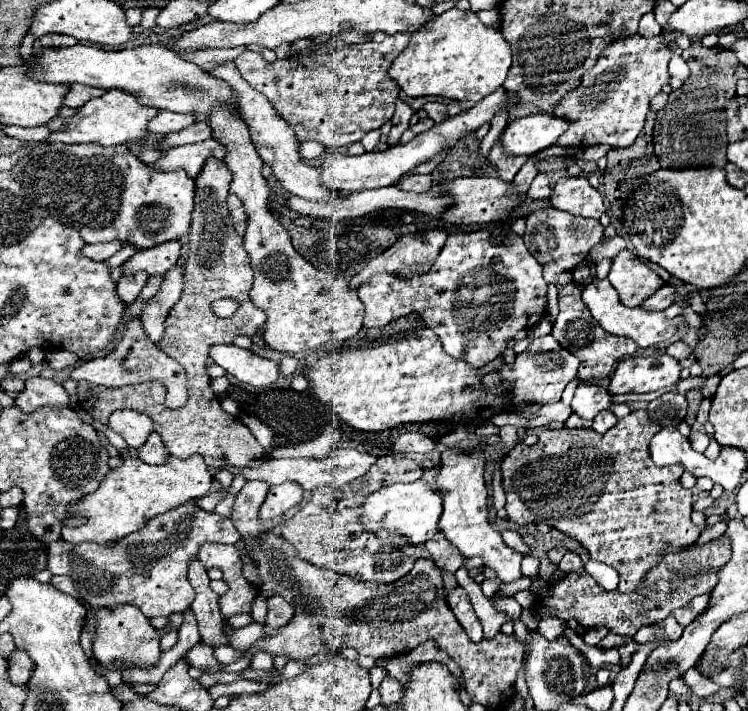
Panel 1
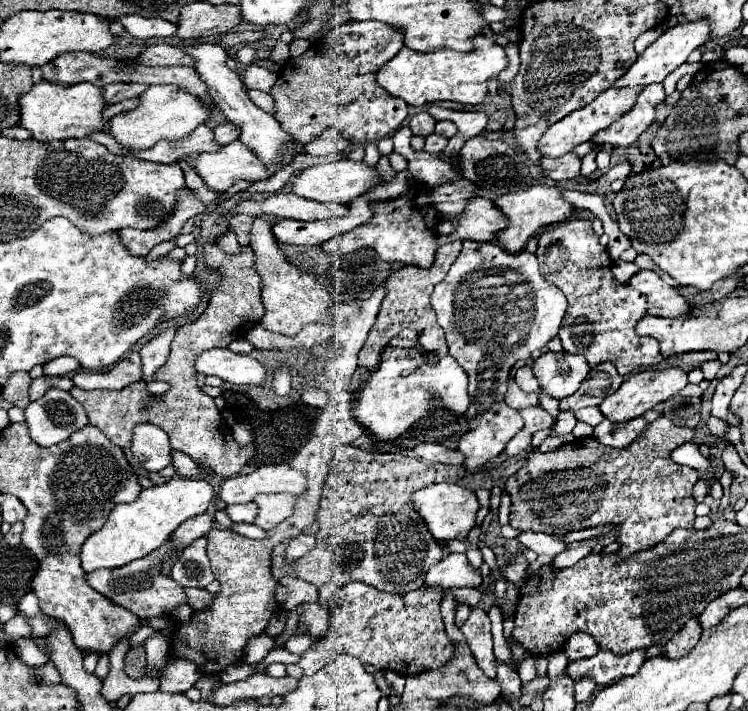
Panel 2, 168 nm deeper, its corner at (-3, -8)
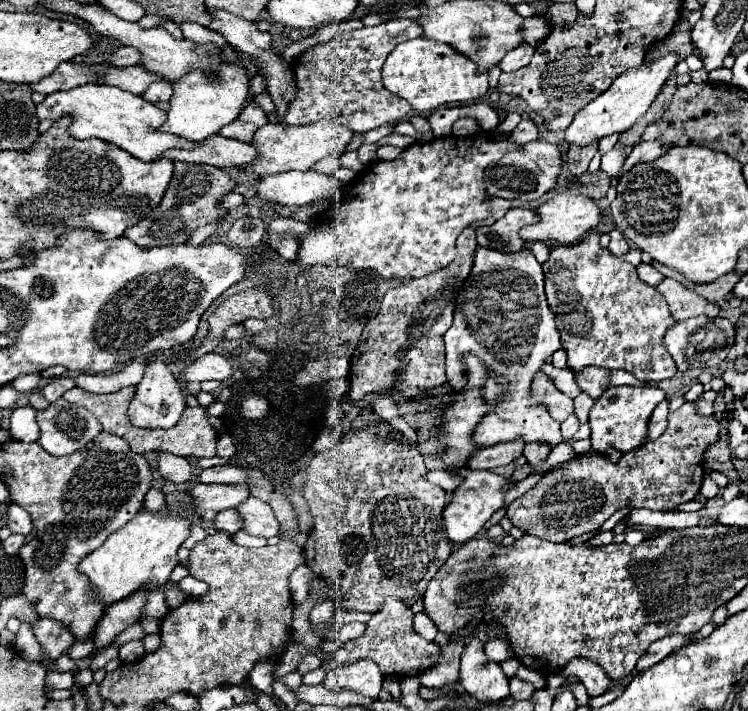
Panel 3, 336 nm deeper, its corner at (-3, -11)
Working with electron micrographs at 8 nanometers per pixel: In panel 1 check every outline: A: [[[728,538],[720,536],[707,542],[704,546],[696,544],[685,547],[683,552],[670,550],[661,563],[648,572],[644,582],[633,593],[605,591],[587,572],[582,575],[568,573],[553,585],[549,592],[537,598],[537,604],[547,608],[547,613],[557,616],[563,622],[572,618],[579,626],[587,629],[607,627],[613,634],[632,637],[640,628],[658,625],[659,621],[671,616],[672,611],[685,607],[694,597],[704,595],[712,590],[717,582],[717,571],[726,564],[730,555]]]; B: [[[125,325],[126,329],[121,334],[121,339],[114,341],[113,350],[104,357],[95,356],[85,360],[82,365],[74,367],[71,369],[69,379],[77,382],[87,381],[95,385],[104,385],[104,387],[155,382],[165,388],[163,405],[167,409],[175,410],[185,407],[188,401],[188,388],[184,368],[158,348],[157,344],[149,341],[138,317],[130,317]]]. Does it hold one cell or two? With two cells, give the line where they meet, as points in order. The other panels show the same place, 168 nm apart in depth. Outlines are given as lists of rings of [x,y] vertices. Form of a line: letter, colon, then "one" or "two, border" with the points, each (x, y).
A: one
B: one

